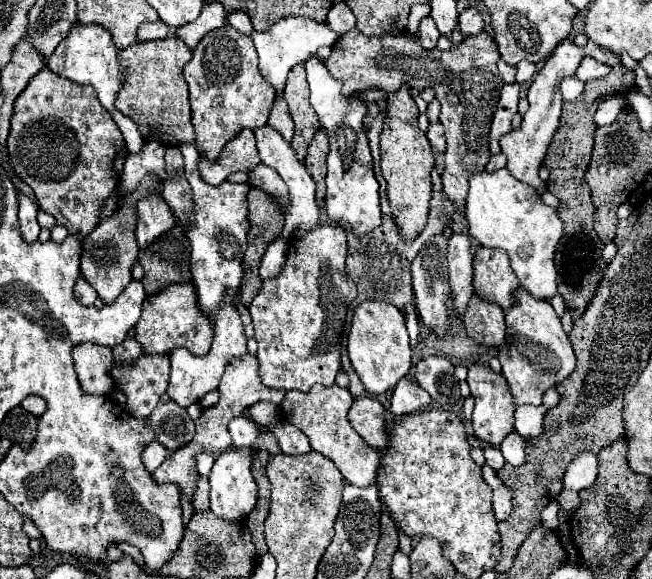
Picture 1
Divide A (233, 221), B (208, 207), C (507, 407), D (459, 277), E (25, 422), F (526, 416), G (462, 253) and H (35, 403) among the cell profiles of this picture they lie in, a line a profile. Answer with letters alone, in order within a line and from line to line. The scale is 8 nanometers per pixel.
A B
C
D G
E
F
H

